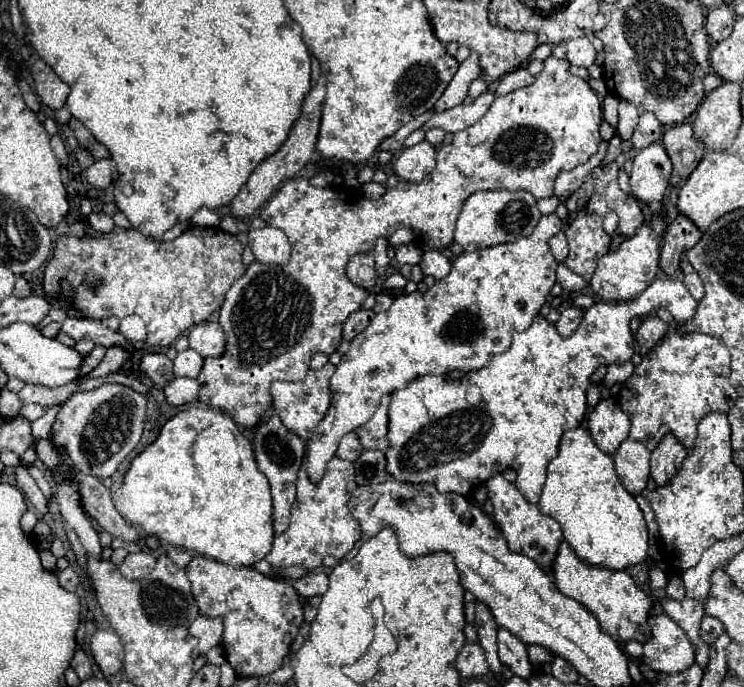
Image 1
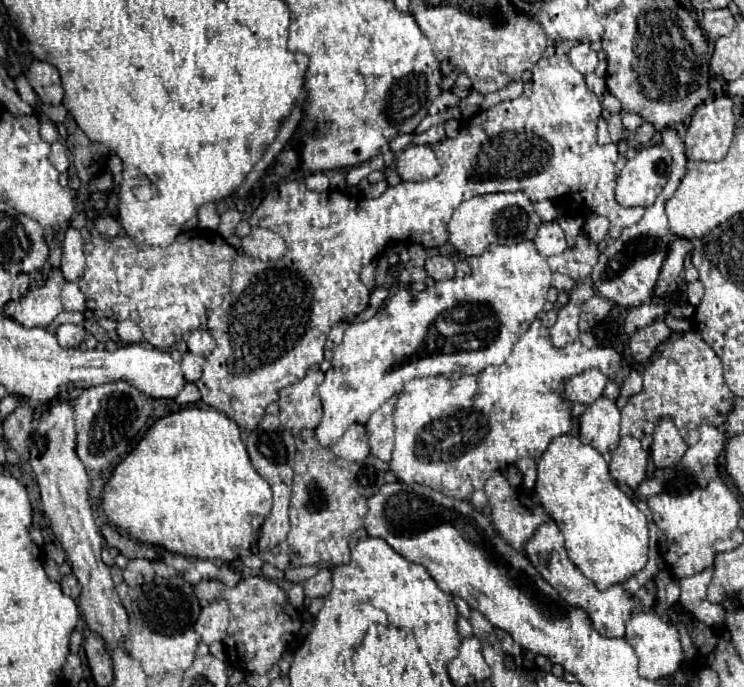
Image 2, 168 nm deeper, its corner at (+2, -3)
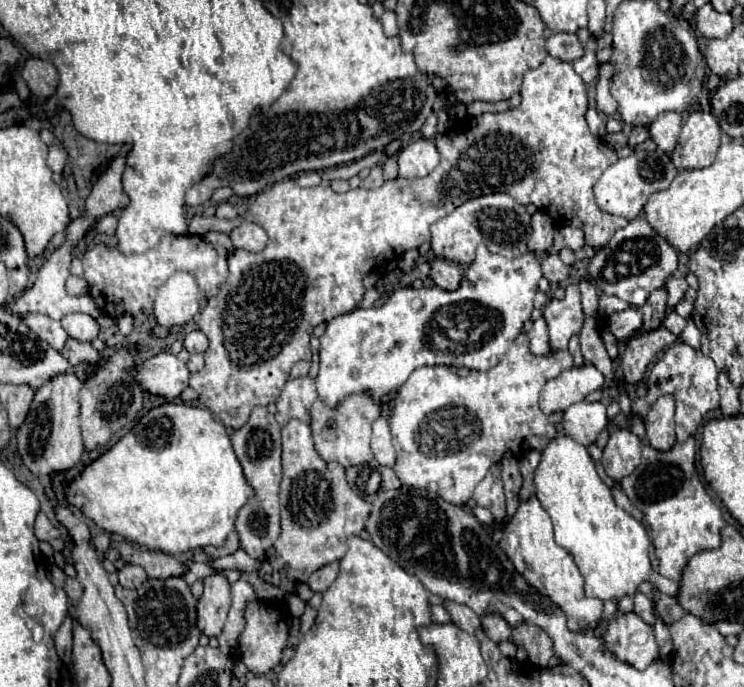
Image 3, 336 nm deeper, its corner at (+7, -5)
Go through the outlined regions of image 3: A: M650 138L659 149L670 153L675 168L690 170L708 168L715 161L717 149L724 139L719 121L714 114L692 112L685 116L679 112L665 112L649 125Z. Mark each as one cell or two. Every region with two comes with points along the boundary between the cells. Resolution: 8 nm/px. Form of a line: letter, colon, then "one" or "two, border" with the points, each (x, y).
A: two, border (684, 118), (676, 144), (671, 153)

